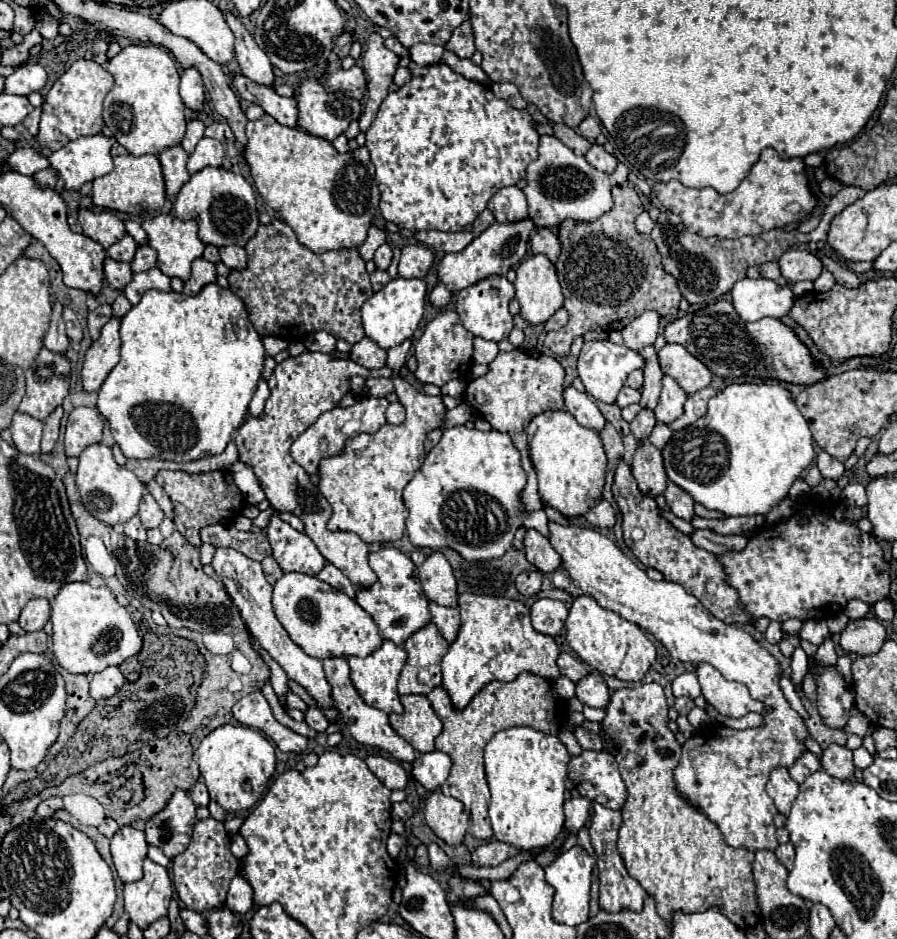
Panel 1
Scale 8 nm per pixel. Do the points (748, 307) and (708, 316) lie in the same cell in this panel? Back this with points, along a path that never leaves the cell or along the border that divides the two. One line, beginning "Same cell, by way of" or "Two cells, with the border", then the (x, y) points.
Two cells, with the border (731, 301), (735, 311), (743, 321), (755, 322), (765, 317), (781, 320)

